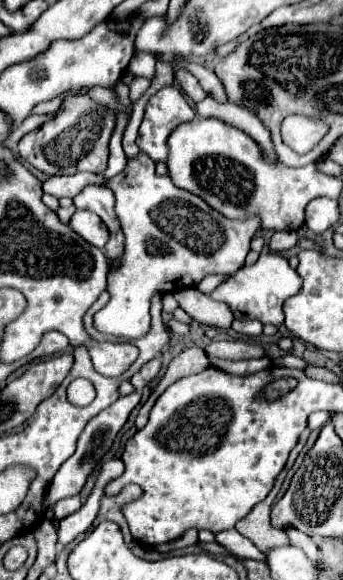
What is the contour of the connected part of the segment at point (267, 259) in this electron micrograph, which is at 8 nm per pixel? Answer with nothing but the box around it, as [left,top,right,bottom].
[211,251,303,325]

